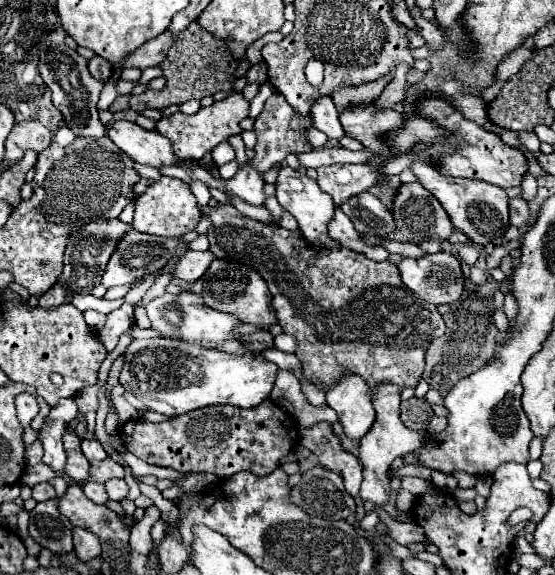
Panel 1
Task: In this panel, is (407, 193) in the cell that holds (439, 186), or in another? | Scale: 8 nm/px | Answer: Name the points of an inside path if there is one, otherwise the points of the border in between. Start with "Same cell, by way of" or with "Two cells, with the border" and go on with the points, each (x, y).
Two cells, with the border (417, 181), (421, 182), (422, 186), (427, 188), (434, 195), (434, 198), (442, 204), (455, 229)

